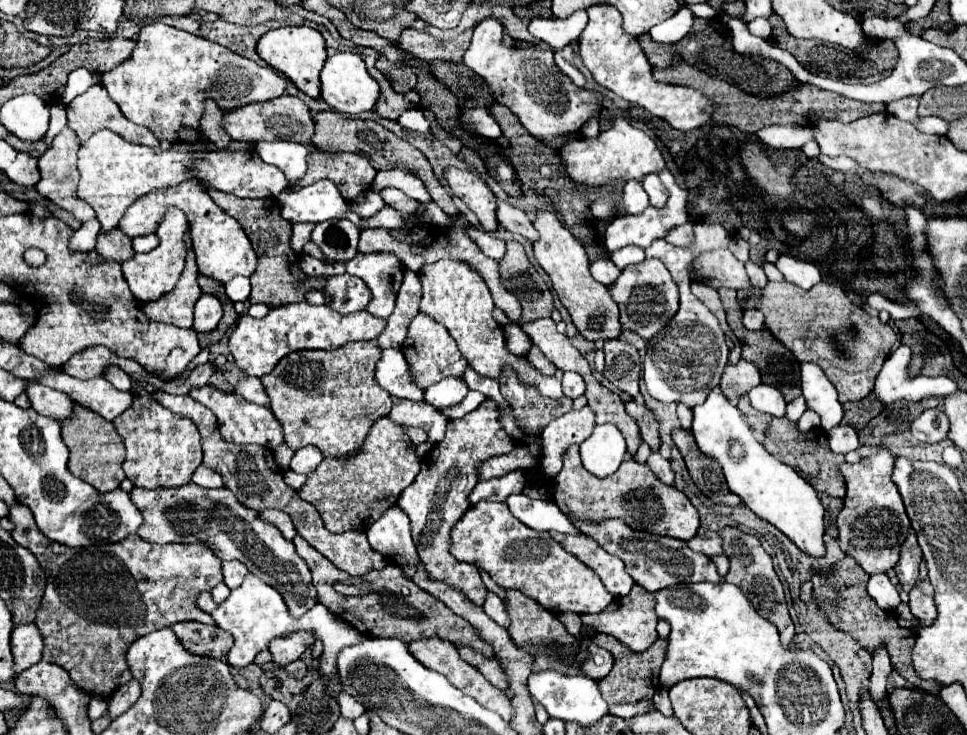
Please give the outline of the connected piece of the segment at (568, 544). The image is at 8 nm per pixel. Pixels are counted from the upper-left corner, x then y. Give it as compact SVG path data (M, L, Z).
M551 531L549 533L565 551L569 551L571 555L575 555L581 563L585 563L589 569L593 569L599 579L603 581L603 585L607 587L607 591L615 597L623 597L629 595L631 587L635 585L635 581L631 579L631 575L625 571L625 565L619 557L613 557L609 553L605 553L591 537L587 535L565 535L565 533L557 533Z

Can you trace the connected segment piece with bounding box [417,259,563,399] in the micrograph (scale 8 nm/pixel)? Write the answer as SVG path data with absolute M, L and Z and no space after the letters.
M441 259L437 263L425 263L417 275L423 285L423 297L421 297L419 311L447 327L451 337L457 341L459 351L479 375L501 381L503 369L513 369L513 373L517 375L521 383L537 387L537 391L543 397L557 399L563 395L559 377L541 375L541 371L537 371L525 357L517 357L511 351L507 351L503 327L493 319L495 305L491 299L491 291L475 269L459 261Z

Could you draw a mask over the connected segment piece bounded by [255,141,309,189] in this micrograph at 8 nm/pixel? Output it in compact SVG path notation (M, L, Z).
M259 141L255 151L265 163L275 165L285 173L289 183L287 189L295 187L305 177L309 157L309 149L305 145L291 141Z

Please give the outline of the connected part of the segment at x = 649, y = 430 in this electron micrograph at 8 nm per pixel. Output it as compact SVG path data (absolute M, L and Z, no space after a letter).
M635 399L627 401L625 409L637 421L637 425L641 429L641 437L651 447L651 451L659 451L661 439L659 439L659 421L657 421L655 413L647 405L637 403Z

